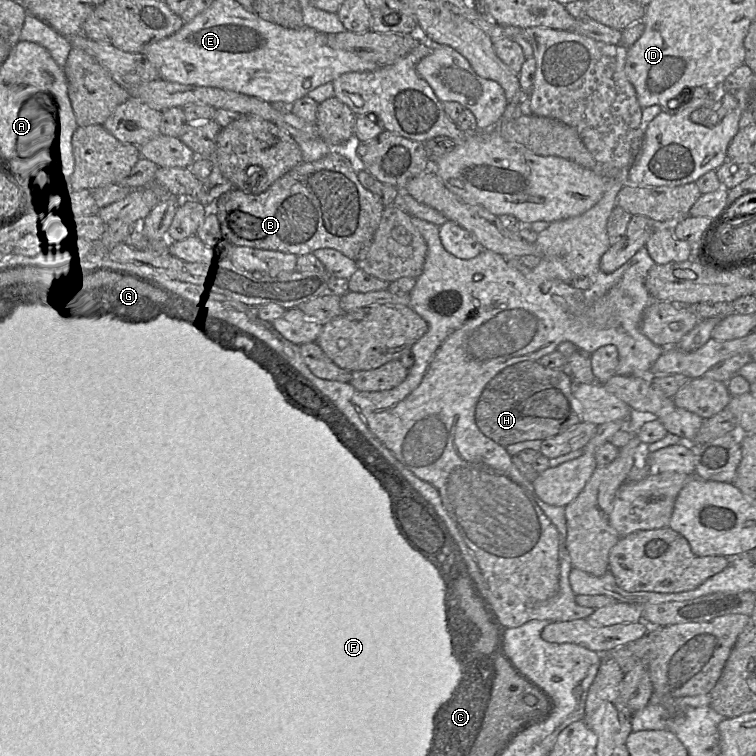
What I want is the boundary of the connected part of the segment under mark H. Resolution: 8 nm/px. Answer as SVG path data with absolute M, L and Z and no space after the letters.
M523 361L509 366L492 378L476 404L475 421L480 431L503 447L526 441L545 440L580 423L578 402L573 396L574 383L562 369L545 368L538 361Z

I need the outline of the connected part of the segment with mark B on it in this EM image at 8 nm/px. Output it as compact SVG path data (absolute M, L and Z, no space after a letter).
M351 148L331 149L316 161L301 162L259 195L250 196L236 189L221 195L207 213L216 216L221 248L233 246L278 251L297 257L313 254L319 249L333 249L351 260L359 261L373 241L385 207L377 195L362 186L357 171Z

